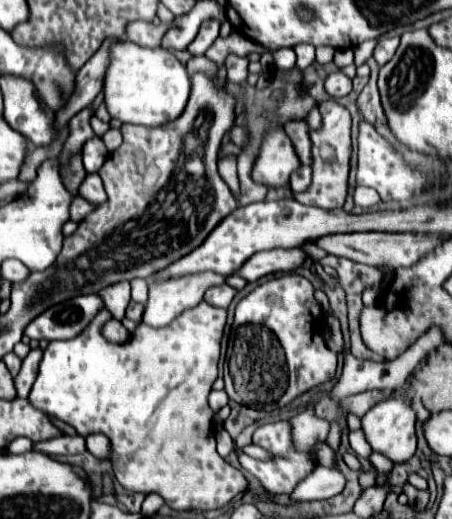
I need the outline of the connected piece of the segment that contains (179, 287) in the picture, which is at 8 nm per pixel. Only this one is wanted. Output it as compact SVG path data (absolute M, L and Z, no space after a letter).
M199 272L193 276L177 276L149 282L149 300L145 304L143 320L153 328L167 326L183 310L197 306L211 286L219 286L227 276L215 272Z

